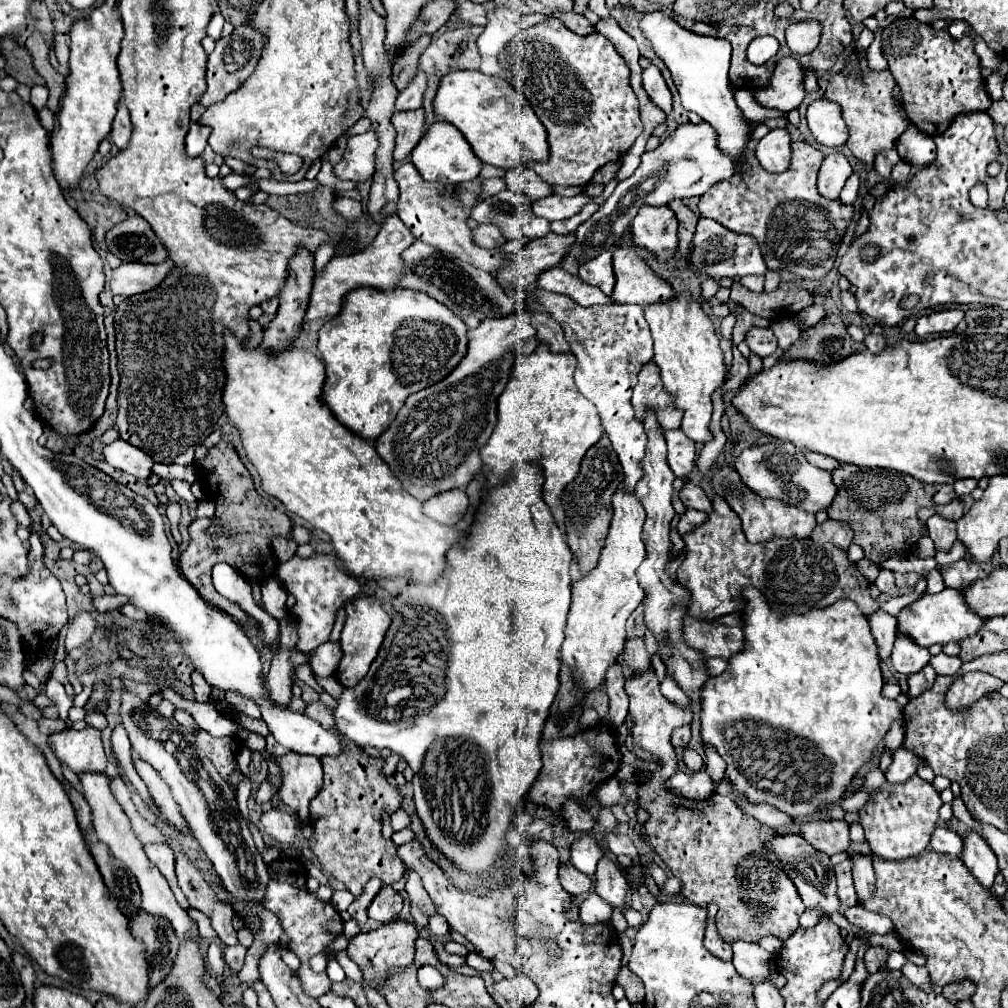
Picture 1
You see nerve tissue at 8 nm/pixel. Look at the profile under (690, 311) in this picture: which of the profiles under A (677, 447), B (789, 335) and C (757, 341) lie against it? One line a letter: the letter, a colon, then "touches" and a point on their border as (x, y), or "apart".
A: touches (687, 435)
B: apart
C: apart

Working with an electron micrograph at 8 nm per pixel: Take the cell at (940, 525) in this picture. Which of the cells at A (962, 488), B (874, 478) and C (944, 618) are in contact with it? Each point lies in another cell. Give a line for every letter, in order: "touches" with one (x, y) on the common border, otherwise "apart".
A: apart
B: touches (946, 518)
C: apart

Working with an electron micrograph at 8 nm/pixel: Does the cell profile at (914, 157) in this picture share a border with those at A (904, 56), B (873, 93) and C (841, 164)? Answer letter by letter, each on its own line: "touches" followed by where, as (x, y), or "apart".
A: touches (922, 130)
B: touches (901, 134)
C: apart

